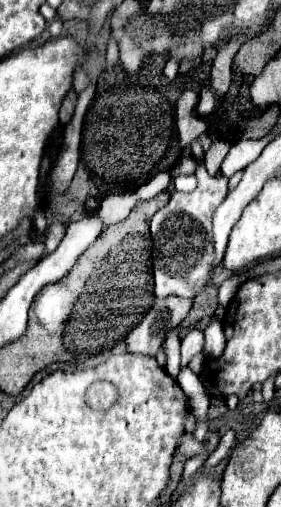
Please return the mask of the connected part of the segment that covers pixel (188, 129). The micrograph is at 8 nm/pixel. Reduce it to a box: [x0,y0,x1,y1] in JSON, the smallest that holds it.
[176,90,208,146]

